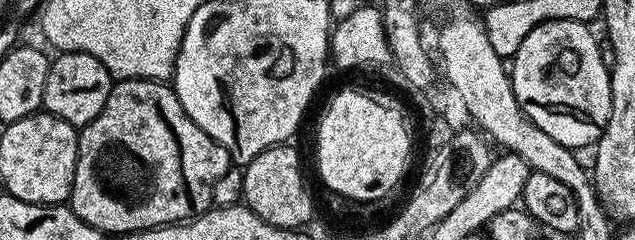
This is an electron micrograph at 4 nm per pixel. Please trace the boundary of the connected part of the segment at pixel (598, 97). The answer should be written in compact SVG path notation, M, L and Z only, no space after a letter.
M571 19L543 22L525 36L509 66L511 87L527 121L553 136L555 142L570 148L594 147L607 128L611 111L611 71L602 63L600 39L591 35L591 29L588 23Z

